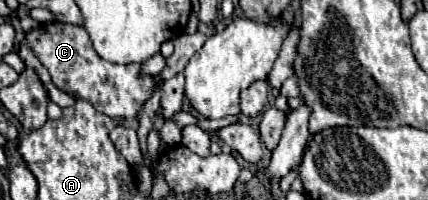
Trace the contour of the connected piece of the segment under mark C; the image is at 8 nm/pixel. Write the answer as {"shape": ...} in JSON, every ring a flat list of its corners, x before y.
{"shape":[[50,23,26,33,26,45,38,55,40,63,50,71,54,85,74,97,90,101,100,113,108,117,130,119,142,111,142,105,152,95,152,77,140,77,140,65,118,65,104,61,92,47,88,33,76,25]]}

